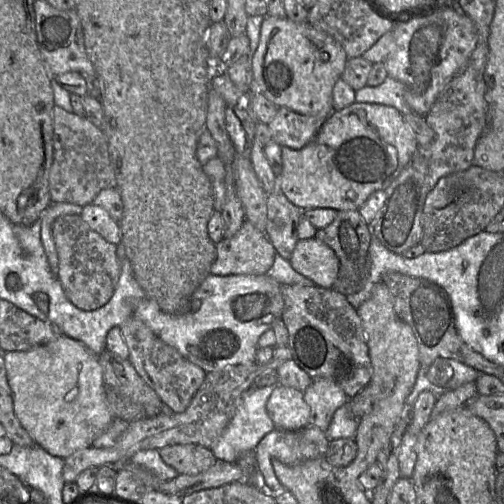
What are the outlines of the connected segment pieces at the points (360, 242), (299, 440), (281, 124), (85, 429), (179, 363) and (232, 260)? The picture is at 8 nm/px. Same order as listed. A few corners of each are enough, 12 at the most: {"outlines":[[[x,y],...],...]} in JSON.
{"outlines":[[[359,210],[338,211],[315,237],[339,278],[365,279],[372,232]],[[308,425],[275,427],[253,451],[259,487],[285,489],[272,459],[296,465],[324,457],[326,433]],[[280,107],[267,125],[271,140],[299,150],[326,116]],[[61,334],[5,352],[15,415],[66,459],[115,418],[103,368]],[[133,315],[119,327],[129,361],[174,413],[206,372]],[[245,220],[216,243],[216,276],[262,275],[276,250]]]}

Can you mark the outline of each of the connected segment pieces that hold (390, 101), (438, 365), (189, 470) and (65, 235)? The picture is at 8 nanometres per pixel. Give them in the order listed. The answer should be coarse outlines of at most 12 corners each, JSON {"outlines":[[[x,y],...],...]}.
{"outlines":[[[387,77],[376,87],[356,91],[355,102],[413,112],[405,101],[404,85]],[[437,358],[420,367],[407,407],[419,394],[437,397],[465,383],[479,371],[454,359]],[[194,443],[158,451],[179,474],[197,475],[216,462],[210,449]],[[80,215],[52,225],[68,300],[96,310],[120,275],[116,245]]]}

